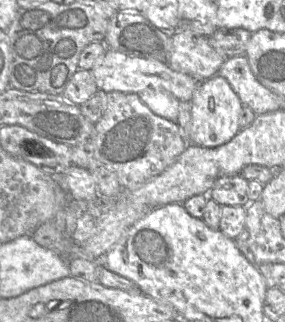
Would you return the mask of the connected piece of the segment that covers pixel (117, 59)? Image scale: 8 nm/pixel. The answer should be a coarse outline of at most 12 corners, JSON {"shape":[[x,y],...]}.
{"shape":[[107,49],[90,70],[98,90],[158,89],[191,102],[194,78]]}

